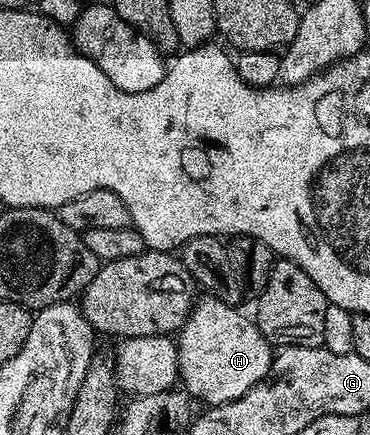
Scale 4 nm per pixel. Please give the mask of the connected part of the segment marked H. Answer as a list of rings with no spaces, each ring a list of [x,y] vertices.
[[[198,296],[189,318],[185,320],[185,326],[175,337],[179,351],[180,384],[190,398],[197,400],[198,397],[199,400],[205,401],[206,406],[231,403],[247,395],[247,391],[251,391],[270,376],[273,367],[274,346],[270,345],[269,340],[259,331],[256,320],[249,318],[248,321],[237,308],[236,304],[223,301],[219,297]]]

